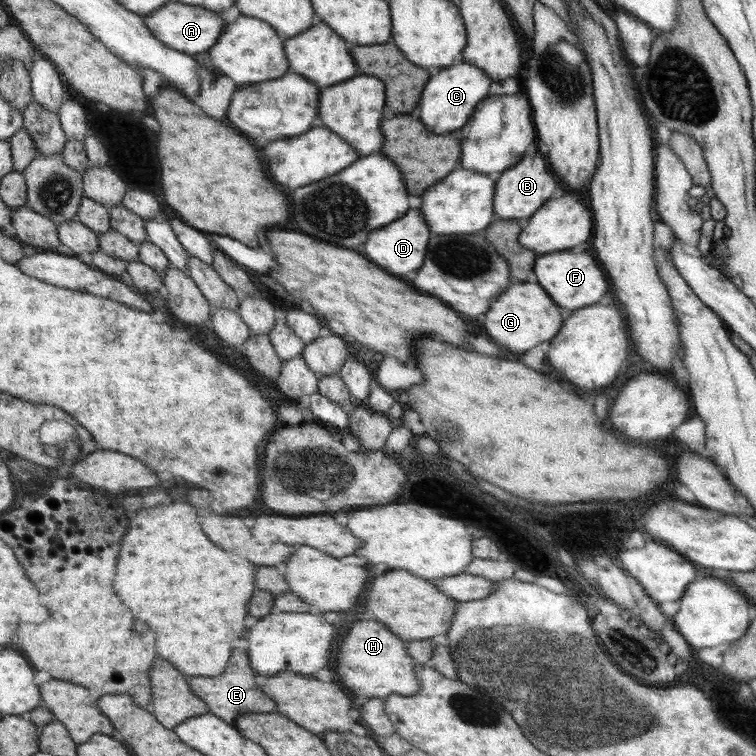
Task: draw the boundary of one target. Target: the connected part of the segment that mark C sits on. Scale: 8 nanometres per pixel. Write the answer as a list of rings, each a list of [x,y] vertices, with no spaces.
[[[461,63],[434,71],[429,83],[421,92],[419,120],[430,132],[437,135],[452,133],[464,127],[477,110],[477,104],[488,96],[490,84],[492,80],[486,77],[486,72],[470,64]]]

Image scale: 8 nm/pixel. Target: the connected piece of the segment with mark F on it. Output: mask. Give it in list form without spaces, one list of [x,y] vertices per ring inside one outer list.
[[[589,247],[588,250],[582,248],[539,255],[533,271],[536,272],[537,283],[563,311],[600,303],[610,288],[609,277],[602,272],[601,264],[594,258]]]

